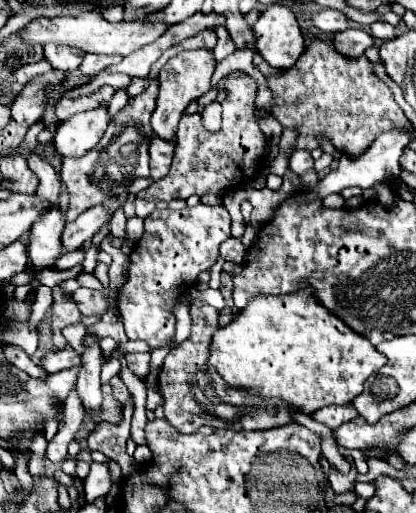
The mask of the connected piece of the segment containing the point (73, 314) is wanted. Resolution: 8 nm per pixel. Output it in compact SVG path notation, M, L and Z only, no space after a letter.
M58 286L52 288L54 304L52 304L51 334L54 345L67 344L62 332L69 325L78 324L82 316L76 302L70 294L62 292Z

